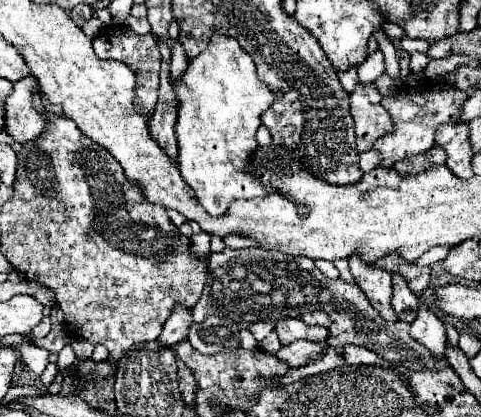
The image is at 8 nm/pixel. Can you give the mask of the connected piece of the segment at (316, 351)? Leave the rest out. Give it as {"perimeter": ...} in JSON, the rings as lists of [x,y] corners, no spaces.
{"perimeter":[[[327,339],[325,341],[295,341],[291,345],[285,345],[279,349],[279,359],[289,363],[289,367],[303,367],[311,363],[311,359],[319,357],[327,349]]]}

